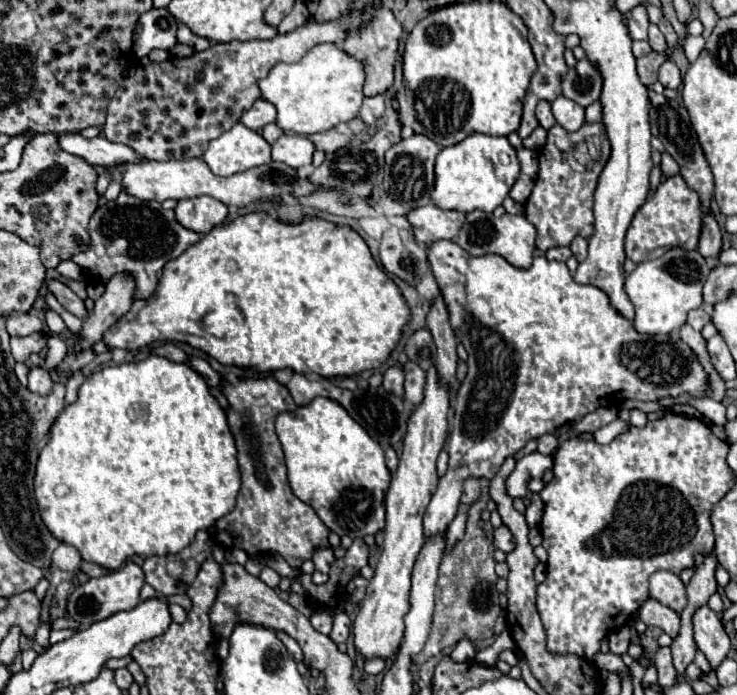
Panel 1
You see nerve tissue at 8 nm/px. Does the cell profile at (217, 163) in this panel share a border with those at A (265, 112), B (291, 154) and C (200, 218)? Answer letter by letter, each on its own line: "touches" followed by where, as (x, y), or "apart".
A: touches (248, 127)
B: touches (271, 152)
C: apart

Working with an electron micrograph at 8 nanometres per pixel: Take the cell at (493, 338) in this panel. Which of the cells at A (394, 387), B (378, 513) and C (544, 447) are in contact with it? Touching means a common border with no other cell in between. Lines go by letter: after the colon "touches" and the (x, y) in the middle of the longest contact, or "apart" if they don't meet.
A: apart
B: apart
C: touches (549, 433)

